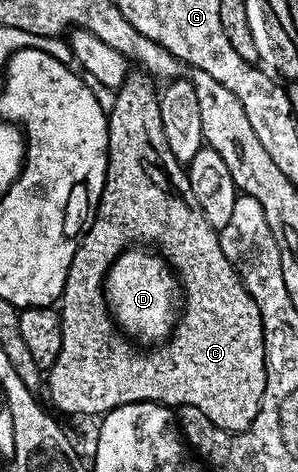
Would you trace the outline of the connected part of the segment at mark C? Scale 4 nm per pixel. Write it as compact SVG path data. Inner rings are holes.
M131 70L128 71L127 77L123 79L123 85L114 93L115 101L112 102L111 108L109 104L109 111L107 112L107 177L105 178L105 186L101 190L101 194L99 195L99 203L94 205L93 208L93 215L83 233L82 236L79 237L79 245L77 246L77 250L73 254L73 262L69 262L69 274L65 278L65 286L63 287L63 295L61 299L58 301L57 304L57 311L59 314L59 321L61 322L61 350L57 354L57 362L53 362L53 366L49 369L46 369L45 372L45 388L47 384L47 396L51 399L50 407L54 409L56 413L64 412L67 416L95 416L94 418L102 418L107 415L107 413L112 412L113 410L117 410L117 406L125 406L126 404L165 404L168 408L172 410L182 410L185 408L196 408L197 410L201 410L201 414L203 415L204 421L208 425L211 424L215 428L219 428L218 431L220 433L225 432L246 432L248 426L253 422L253 418L257 416L259 413L259 407L261 406L261 398L265 392L265 382L267 381L267 367L265 366L265 354L264 354L264 346L263 346L263 323L261 322L261 316L259 311L257 310L257 302L253 302L253 298L249 294L247 287L241 282L241 278L239 277L239 269L235 267L234 263L225 258L225 252L221 250L221 242L219 241L219 232L213 226L209 226L209 218L205 218L205 214L201 214L201 206L197 206L197 198L193 198L193 190L189 186L189 178L187 177L184 165L179 163L179 160L173 156L171 150L169 150L169 145L165 142L165 133L164 127L161 124L161 106L159 105L159 97L160 93L155 90L156 81L152 79L152 77L148 76L146 72L142 70ZM137 244L156 244L157 247L163 251L161 254L162 259L166 261L168 265L173 269L174 275L178 277L178 281L181 285L181 315L178 317L177 321L175 322L174 328L170 332L169 337L166 338L165 342L160 343L158 346L152 347L150 350L143 351L140 350L123 332L117 330L116 323L112 319L111 314L108 312L108 306L106 302L106 298L104 296L104 280L106 278L106 274L110 269L111 264L118 256L130 249L132 246L138 246Z

